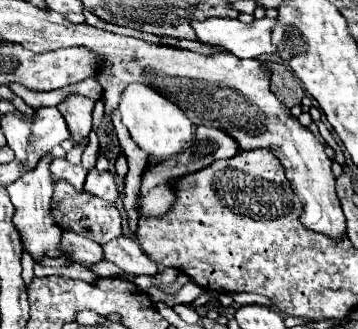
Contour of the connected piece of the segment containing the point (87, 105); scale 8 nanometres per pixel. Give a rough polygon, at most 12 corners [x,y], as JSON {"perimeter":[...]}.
{"perimeter":[[69,96],[57,106],[69,126],[69,140],[83,146],[93,128],[91,98]]}

